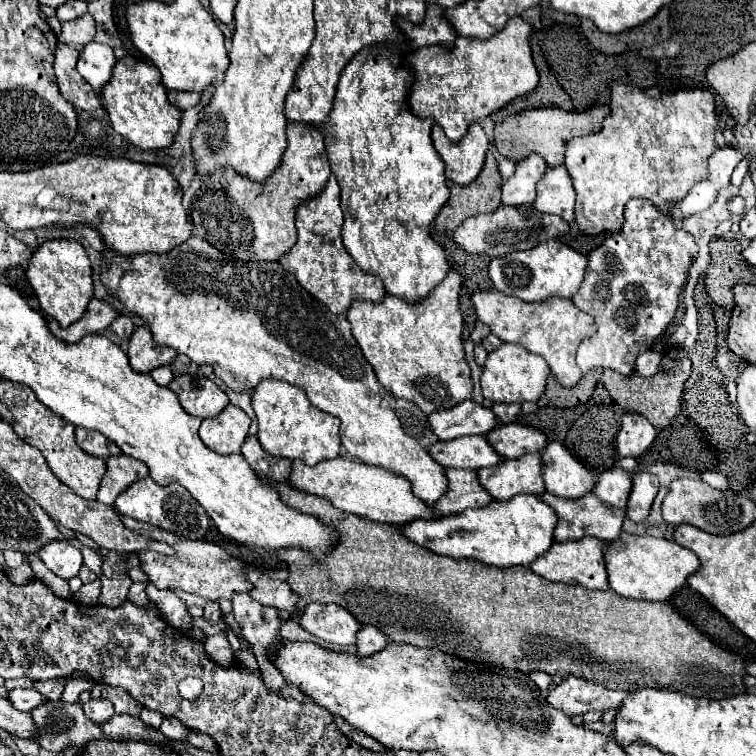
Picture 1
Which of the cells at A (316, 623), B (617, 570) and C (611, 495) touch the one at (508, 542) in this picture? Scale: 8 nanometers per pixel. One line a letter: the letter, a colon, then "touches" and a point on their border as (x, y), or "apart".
A: apart
B: apart
C: apart

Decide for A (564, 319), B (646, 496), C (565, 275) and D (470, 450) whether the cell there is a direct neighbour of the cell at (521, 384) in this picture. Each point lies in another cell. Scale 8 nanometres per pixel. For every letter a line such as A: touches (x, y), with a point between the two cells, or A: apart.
A: touches (530, 352)
B: apart
C: apart
D: apart

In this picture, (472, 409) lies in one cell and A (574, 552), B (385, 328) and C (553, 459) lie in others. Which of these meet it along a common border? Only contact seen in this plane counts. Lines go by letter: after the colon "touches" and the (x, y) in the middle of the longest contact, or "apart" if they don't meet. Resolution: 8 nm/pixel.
A: apart
B: touches (448, 408)
C: apart

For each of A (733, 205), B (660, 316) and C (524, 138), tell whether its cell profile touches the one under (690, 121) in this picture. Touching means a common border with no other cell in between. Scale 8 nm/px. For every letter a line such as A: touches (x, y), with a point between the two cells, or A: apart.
A: apart
B: touches (639, 197)
C: touches (586, 134)

